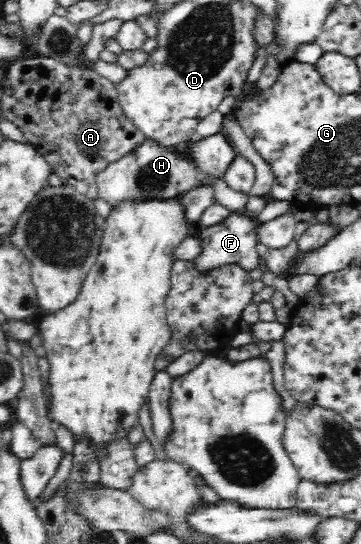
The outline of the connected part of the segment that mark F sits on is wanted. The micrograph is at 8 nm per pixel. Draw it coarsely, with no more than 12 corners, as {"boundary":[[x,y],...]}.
{"boundary":[[232,212],[201,227],[199,274],[223,265],[251,271],[260,263],[258,223]]}

